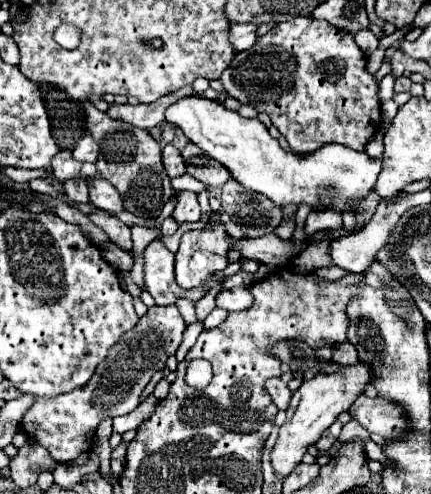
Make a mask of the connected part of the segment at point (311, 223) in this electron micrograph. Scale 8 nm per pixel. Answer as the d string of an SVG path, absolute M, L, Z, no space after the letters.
M336 209L330 211L312 211L306 219L306 235L320 229L338 229L342 227L342 217Z

